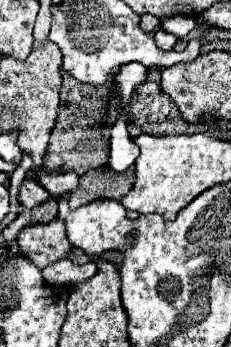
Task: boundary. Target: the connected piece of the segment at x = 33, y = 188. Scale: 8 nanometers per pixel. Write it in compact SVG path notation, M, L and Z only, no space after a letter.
M23 180L21 190L19 190L19 202L25 208L37 208L37 204L43 204L45 200L49 200L49 192L45 192L45 188L41 188L39 182L33 180Z

